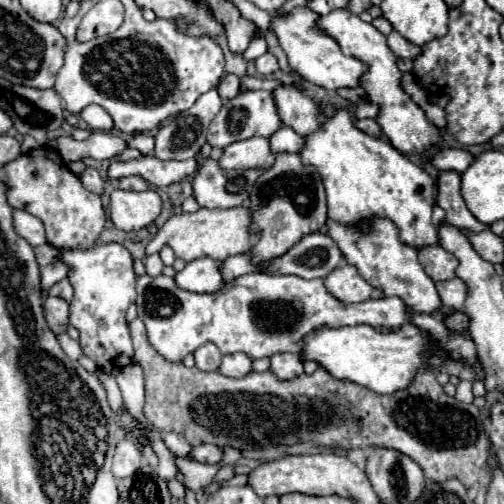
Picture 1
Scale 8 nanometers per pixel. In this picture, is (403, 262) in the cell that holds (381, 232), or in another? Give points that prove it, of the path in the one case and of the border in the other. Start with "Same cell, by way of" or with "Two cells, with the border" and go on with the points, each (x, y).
Same cell, by way of (395, 244)

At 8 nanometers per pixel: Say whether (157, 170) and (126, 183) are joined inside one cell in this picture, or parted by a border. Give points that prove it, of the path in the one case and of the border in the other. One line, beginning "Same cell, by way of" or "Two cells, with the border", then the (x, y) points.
Two cells, with the border (119, 179), (125, 178), (126, 176), (138, 175), (142, 176), (142, 178), (144, 178), (146, 182), (149, 182), (149, 184)

